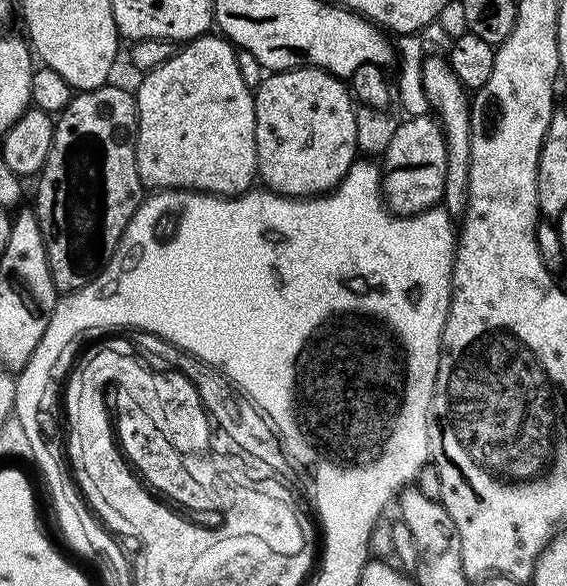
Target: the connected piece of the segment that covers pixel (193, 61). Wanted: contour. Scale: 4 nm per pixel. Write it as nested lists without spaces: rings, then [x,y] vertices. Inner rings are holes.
[[[217,33],[201,34],[198,38],[175,49],[174,55],[160,68],[145,71],[142,83],[136,89],[138,99],[138,135],[134,138],[136,168],[143,187],[151,191],[159,190],[197,190],[200,194],[216,194],[224,198],[236,198],[255,185],[258,178],[258,157],[256,156],[256,112],[254,111],[254,90],[240,76],[240,66],[236,63],[237,49],[225,37]]]

